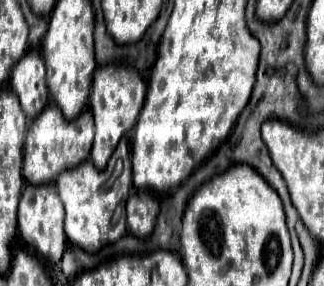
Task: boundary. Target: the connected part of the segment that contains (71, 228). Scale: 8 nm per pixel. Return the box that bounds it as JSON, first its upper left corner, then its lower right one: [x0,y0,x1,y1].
[57,138,131,254]

